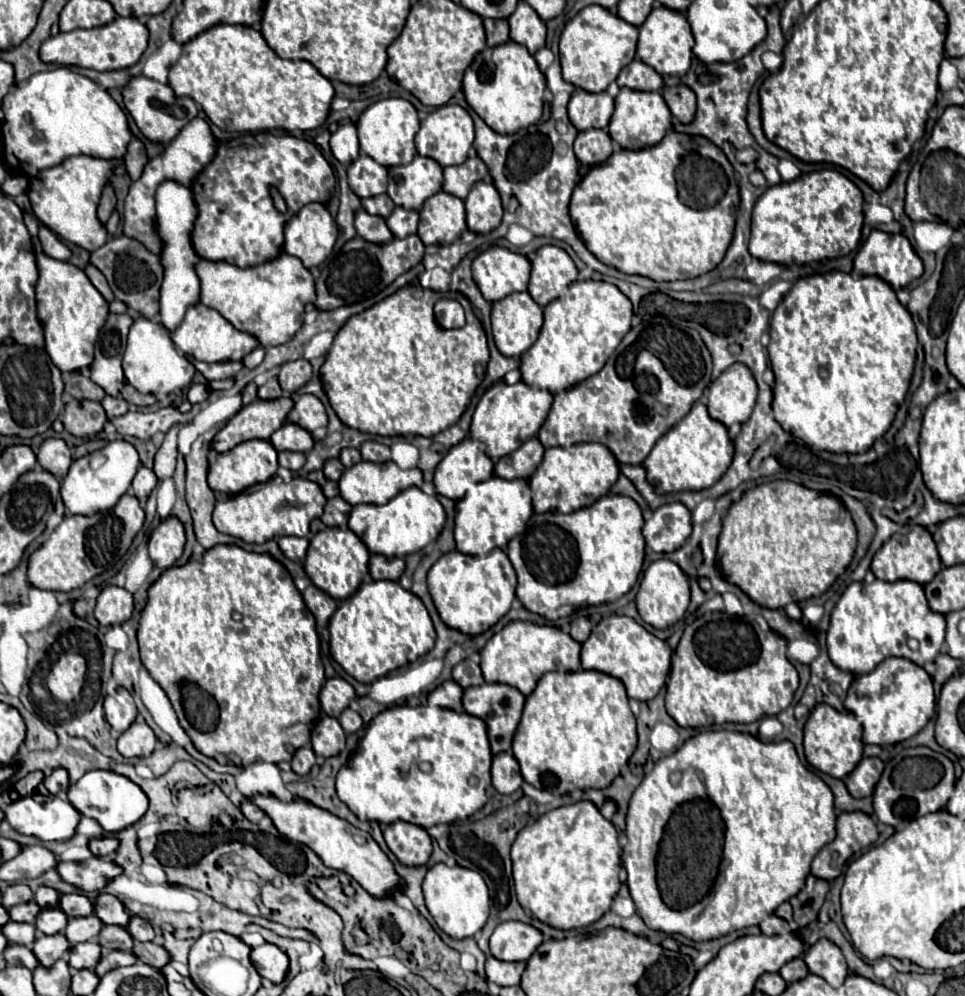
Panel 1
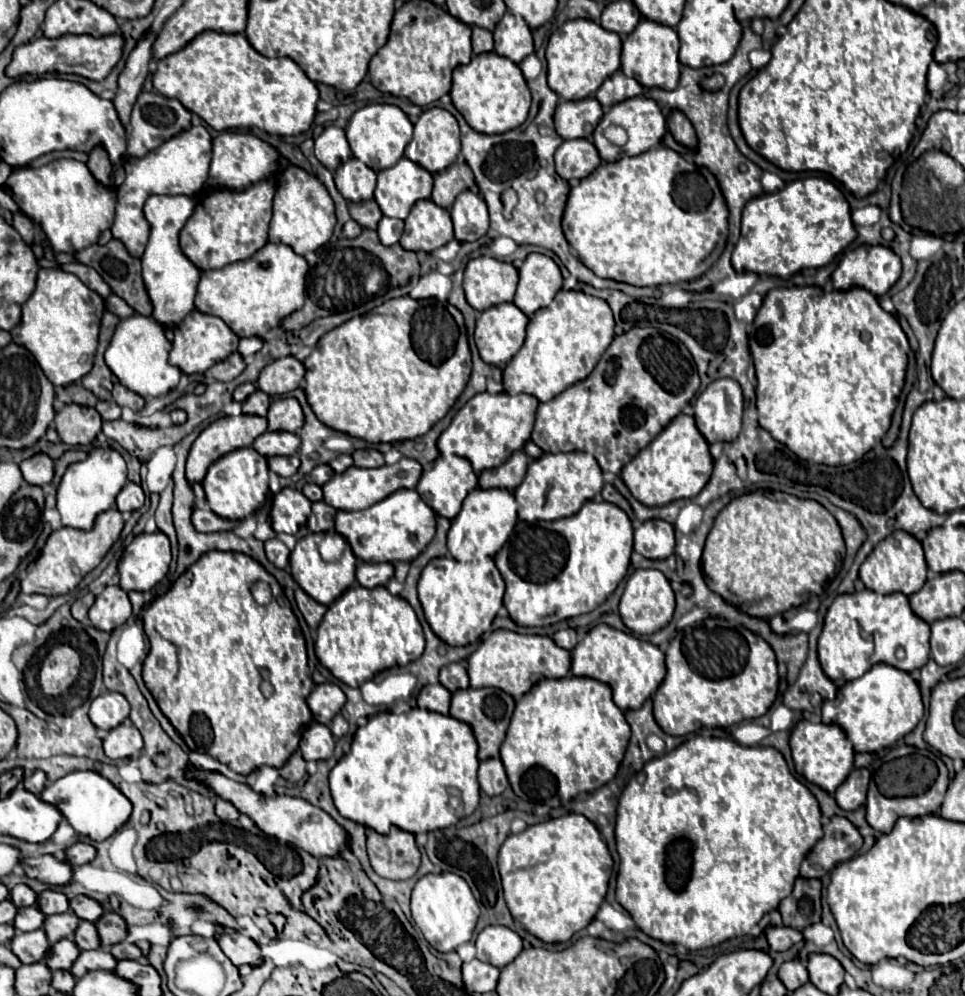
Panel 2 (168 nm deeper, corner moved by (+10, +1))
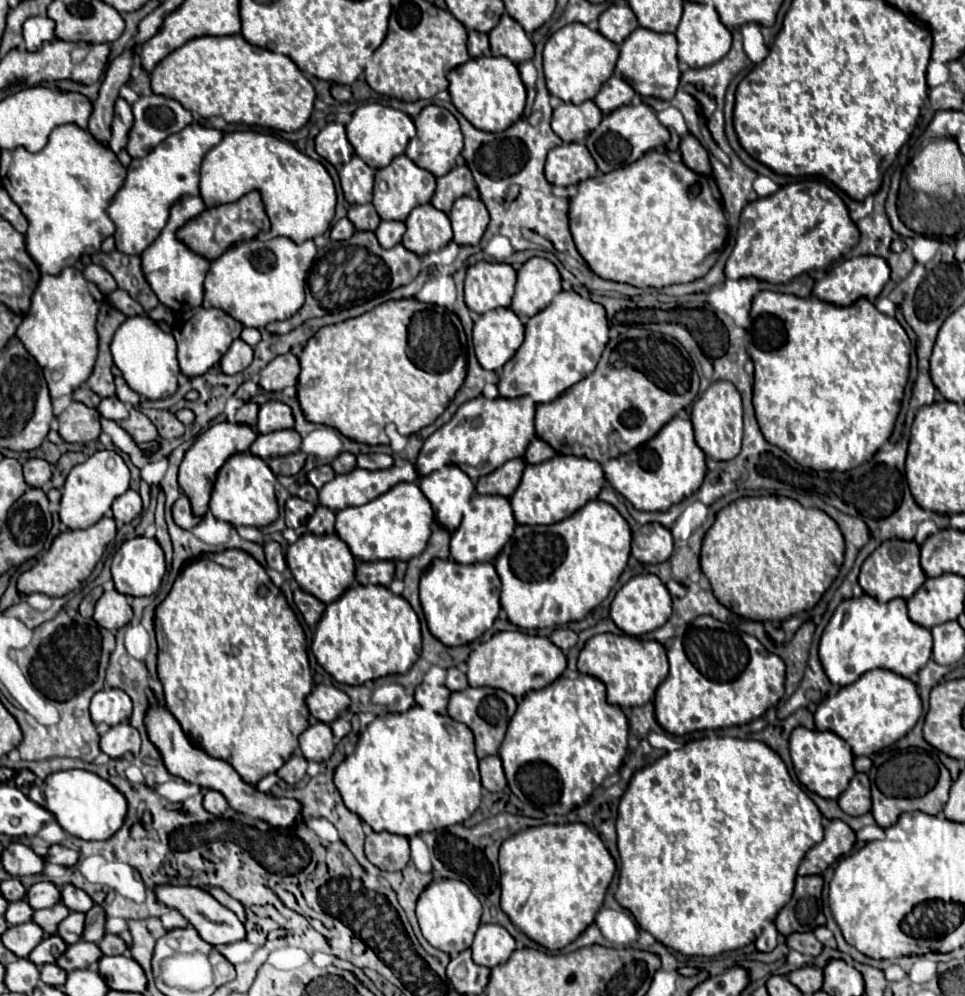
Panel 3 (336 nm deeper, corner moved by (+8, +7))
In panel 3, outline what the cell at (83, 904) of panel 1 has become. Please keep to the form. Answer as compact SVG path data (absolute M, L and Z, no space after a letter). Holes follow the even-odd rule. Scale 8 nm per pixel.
M41 881L41 883L35 883L27 889L25 899L33 909L45 909L45 907L53 907L55 903L59 903L61 893L53 883Z

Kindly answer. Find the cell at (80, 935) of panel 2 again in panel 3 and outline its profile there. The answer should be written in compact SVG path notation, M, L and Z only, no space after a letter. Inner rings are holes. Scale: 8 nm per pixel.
M70 911L67 919L63 919L57 927L57 935L67 943L73 945L81 939L83 933L83 923L85 923L85 914L81 912Z

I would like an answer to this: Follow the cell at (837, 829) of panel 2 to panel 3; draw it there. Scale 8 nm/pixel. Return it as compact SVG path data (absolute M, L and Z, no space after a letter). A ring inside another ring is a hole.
M841 819L827 821L825 837L811 847L799 865L799 875L821 875L839 857L851 853L855 843L855 831Z

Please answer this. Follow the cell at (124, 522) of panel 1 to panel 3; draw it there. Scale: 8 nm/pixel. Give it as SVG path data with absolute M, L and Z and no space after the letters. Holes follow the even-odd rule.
M103 517L99 523L95 523L89 529L79 529L79 531L67 531L61 533L51 549L47 551L47 555L41 557L41 561L31 567L29 571L25 571L19 579L17 579L17 589L23 595L31 595L31 593L45 593L49 597L63 597L71 591L75 591L93 571L93 567L97 565L97 561L103 557L107 543L113 541L115 537L115 521L113 517Z

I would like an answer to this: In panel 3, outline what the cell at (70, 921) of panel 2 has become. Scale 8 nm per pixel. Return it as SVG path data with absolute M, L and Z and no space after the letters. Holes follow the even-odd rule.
M57 903L53 907L47 909L39 909L33 913L33 921L45 931L45 935L55 935L57 933L57 925L61 923L61 919L65 919L69 915L69 909L63 903Z

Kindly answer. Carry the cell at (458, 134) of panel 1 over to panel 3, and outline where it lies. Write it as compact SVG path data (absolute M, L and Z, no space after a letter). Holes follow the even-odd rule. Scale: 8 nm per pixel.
M429 105L415 119L415 127L417 127L417 135L409 143L405 155L415 165L419 165L421 169L427 169L435 177L441 177L441 175L449 173L455 167L455 159L463 149L463 135L461 135L457 119L447 109L437 107L437 105Z

